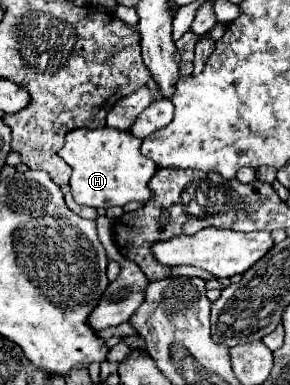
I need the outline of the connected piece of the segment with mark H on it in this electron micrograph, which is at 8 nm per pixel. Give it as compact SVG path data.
M79 128L65 136L65 144L59 150L59 156L71 166L71 194L73 200L81 206L91 208L111 208L125 206L127 202L147 202L153 198L147 182L157 172L157 164L151 164L139 152L139 138L131 132L115 128L87 130Z

